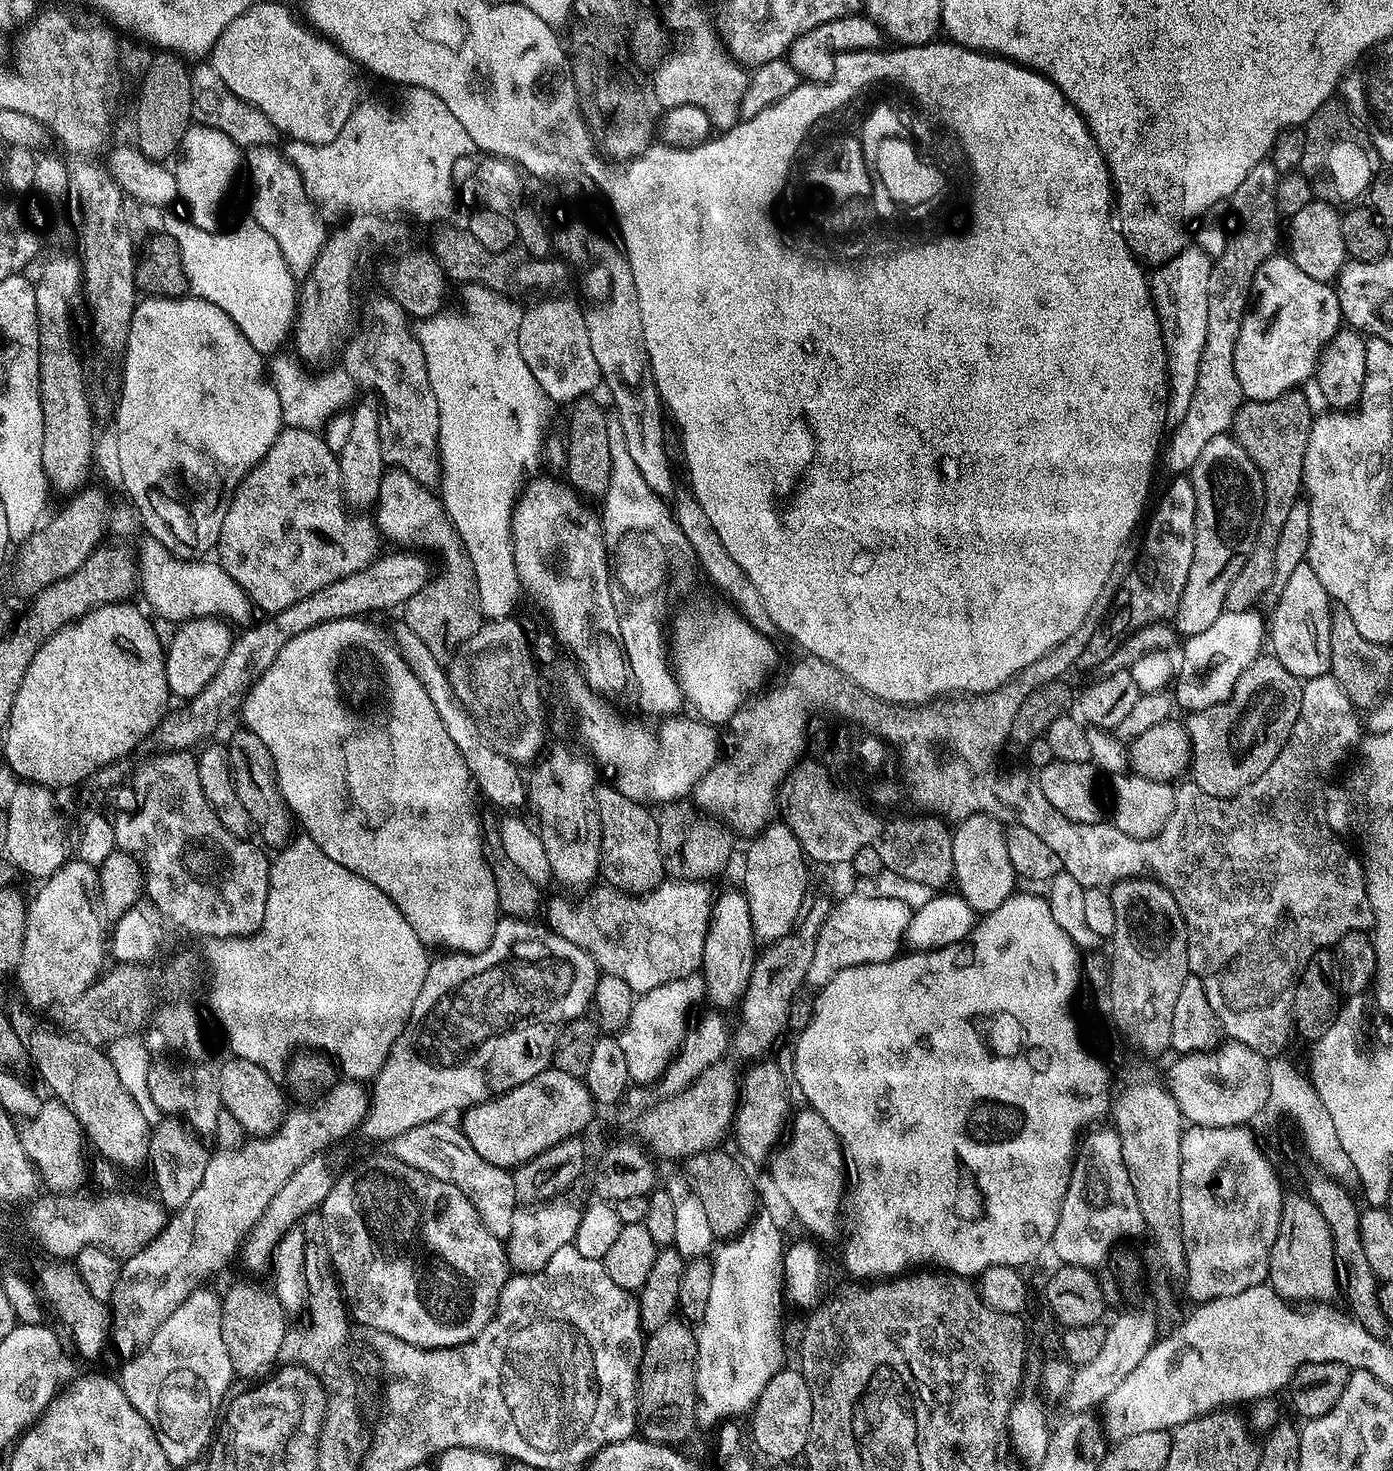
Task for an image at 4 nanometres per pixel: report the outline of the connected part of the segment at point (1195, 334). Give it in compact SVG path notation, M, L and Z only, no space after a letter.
M1195 246L1185 248L1175 260L1169 260L1161 265L1150 278L1152 301L1158 314L1160 329L1163 332L1163 342L1167 354L1168 370L1168 402L1165 427L1174 430L1184 420L1192 408L1193 394L1199 379L1199 364L1203 356L1208 329L1208 310L1210 291L1214 280L1214 260Z

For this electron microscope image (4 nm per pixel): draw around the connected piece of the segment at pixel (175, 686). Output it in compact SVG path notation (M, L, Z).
M220 618L185 620L175 630L177 632L173 634L172 641L167 641L164 658L168 690L173 696L191 698L197 696L218 674L226 656L230 654L234 632Z

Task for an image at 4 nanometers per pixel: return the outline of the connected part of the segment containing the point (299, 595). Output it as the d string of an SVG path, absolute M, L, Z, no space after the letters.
M285 427L278 434L278 438L267 454L256 463L244 481L236 487L236 491L232 493L232 501L228 504L226 510L226 518L222 522L222 534L218 538L214 552L218 557L218 563L224 568L226 574L230 576L248 593L249 599L253 605L264 614L273 614L286 610L296 602L301 602L310 594L328 586L331 583L338 582L339 579L346 578L348 575L354 574L356 571L362 570L378 556L376 548L376 540L378 541L378 532L375 527L363 528L360 524L351 524L347 516L344 514L345 509L342 507L341 489L340 489L340 472L337 453L328 449L324 444L316 444L317 433L306 428L289 428Z

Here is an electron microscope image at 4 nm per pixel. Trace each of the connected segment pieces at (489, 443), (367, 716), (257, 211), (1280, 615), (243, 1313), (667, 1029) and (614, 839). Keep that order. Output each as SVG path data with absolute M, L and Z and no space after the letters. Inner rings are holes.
M466 284L459 291L460 304L468 312L441 310L435 316L421 319L414 333L426 360L430 390L434 390L434 398L438 398L441 470L438 495L474 566L481 613L488 620L503 620L515 613L512 611L516 608L516 599L522 596L520 579L512 561L512 510L526 480L524 471L534 467L540 456L544 415L550 401L535 381L534 374L528 376L530 367L522 356L516 356L519 344L516 324L522 326L523 320L516 320L516 316L524 316L525 309L515 304L511 295L481 284Z
M351 619L330 621L326 624L314 626L294 638L290 638L282 647L281 652L274 662L260 676L260 679L252 685L247 696L244 698L242 713L244 712L243 727L249 732L258 734L270 750L272 759L272 771L276 774L276 784L280 787L282 798L288 803L288 809L298 821L303 831L315 844L320 847L322 854L338 866L346 866L348 872L358 874L366 878L404 916L417 939L425 946L441 944L444 950L451 950L456 954L475 954L486 950L486 946L492 941L492 935L496 932L496 922L501 915L498 902L498 890L492 880L492 871L488 865L488 858L484 846L484 837L480 820L476 817L476 808L472 805L470 789L470 777L468 767L454 742L450 742L450 734L446 734L446 726L442 726L442 718L438 718L438 710L434 710L434 702L430 702L430 694L420 685L420 679L416 677L402 659L395 655L389 655L389 660L383 660L384 648L376 641L376 636L368 628L363 628L362 623L353 622ZM368 656L368 668L363 672L360 668L352 668L356 660L364 660Z
M256 145L247 149L246 164L250 166L250 178L255 185L250 216L273 238L287 268L298 282L302 282L312 273L328 230L314 224L316 208L306 193L299 170L275 148L273 145Z
M1307 562L1299 564L1282 585L1280 598L1270 620L1270 640L1272 636L1271 655L1276 657L1290 674L1301 680L1329 675L1330 672L1330 622L1332 621L1333 601L1326 586L1318 574Z
M240 1286L223 1294L221 1304L221 1338L226 1354L232 1363L232 1371L244 1382L260 1382L264 1375L276 1364L276 1359L281 1359L282 1349L286 1344L286 1332L284 1336L284 1319L286 1313L271 1291L256 1292L252 1288Z
M693 974L681 980L666 982L657 989L635 997L630 1018L618 1033L620 1055L626 1058L628 1078L633 1085L652 1084L663 1072L669 1071L690 1031L688 1015L691 1014L692 1007L702 1000L705 992L703 979Z
M611 785L601 786L595 789L596 810L601 820L599 875L605 876L607 883L620 893L645 897L655 891L666 876L659 852L657 817L648 813L644 804L630 802Z

